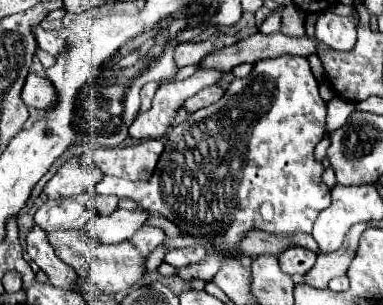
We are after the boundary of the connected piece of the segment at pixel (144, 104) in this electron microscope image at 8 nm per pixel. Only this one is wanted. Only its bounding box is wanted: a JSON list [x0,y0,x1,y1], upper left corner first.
[139,82,159,112]

